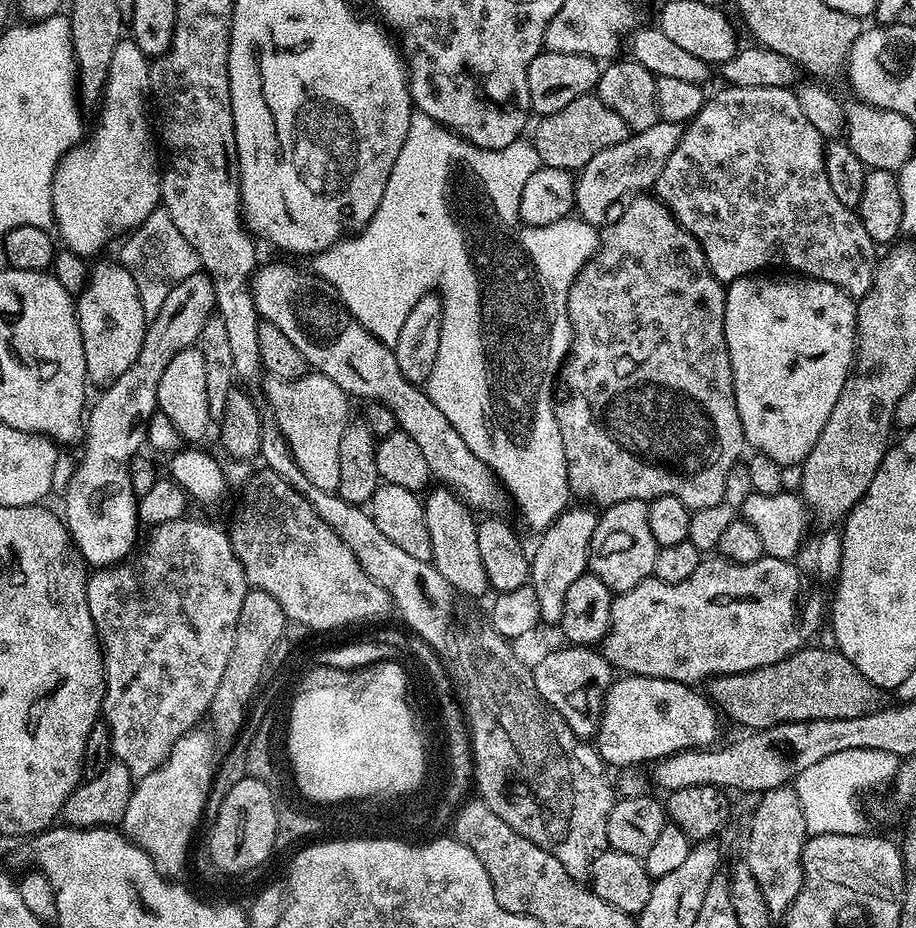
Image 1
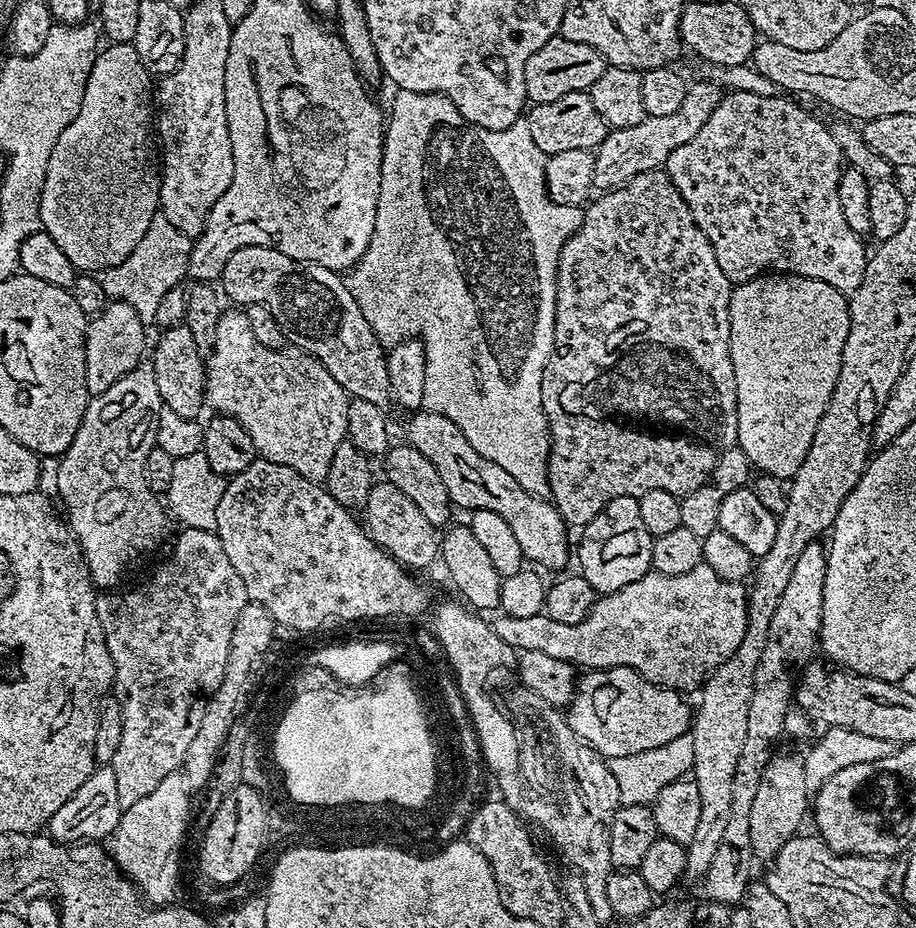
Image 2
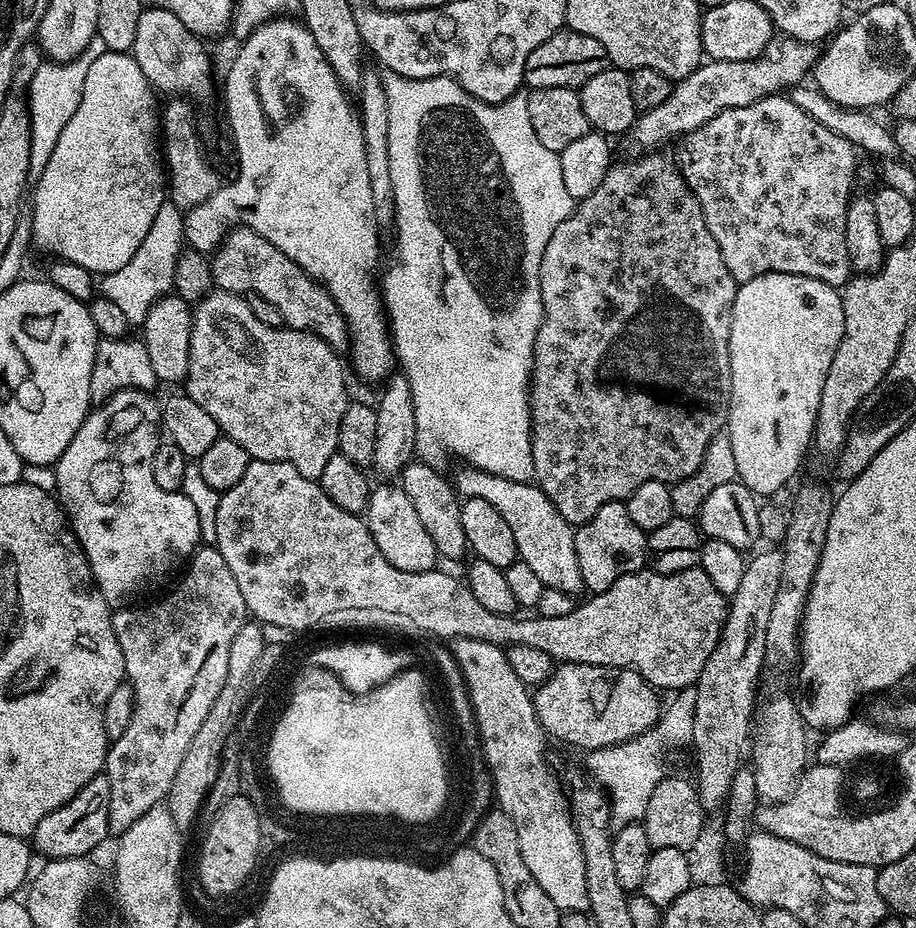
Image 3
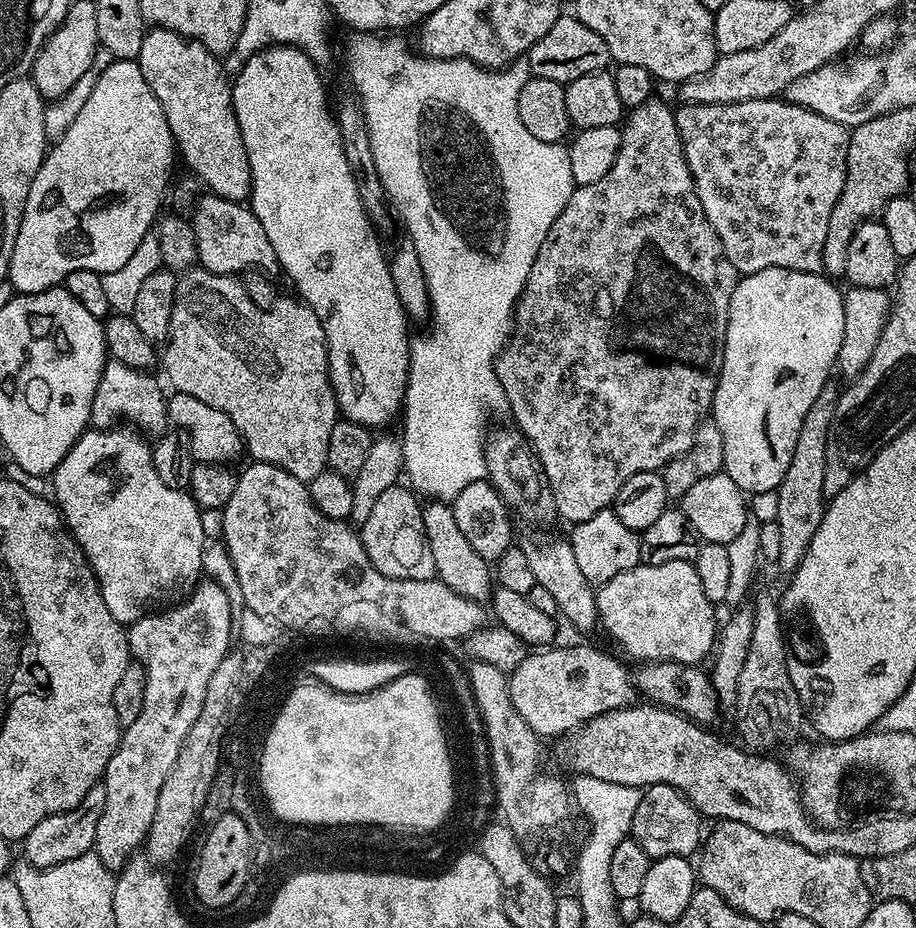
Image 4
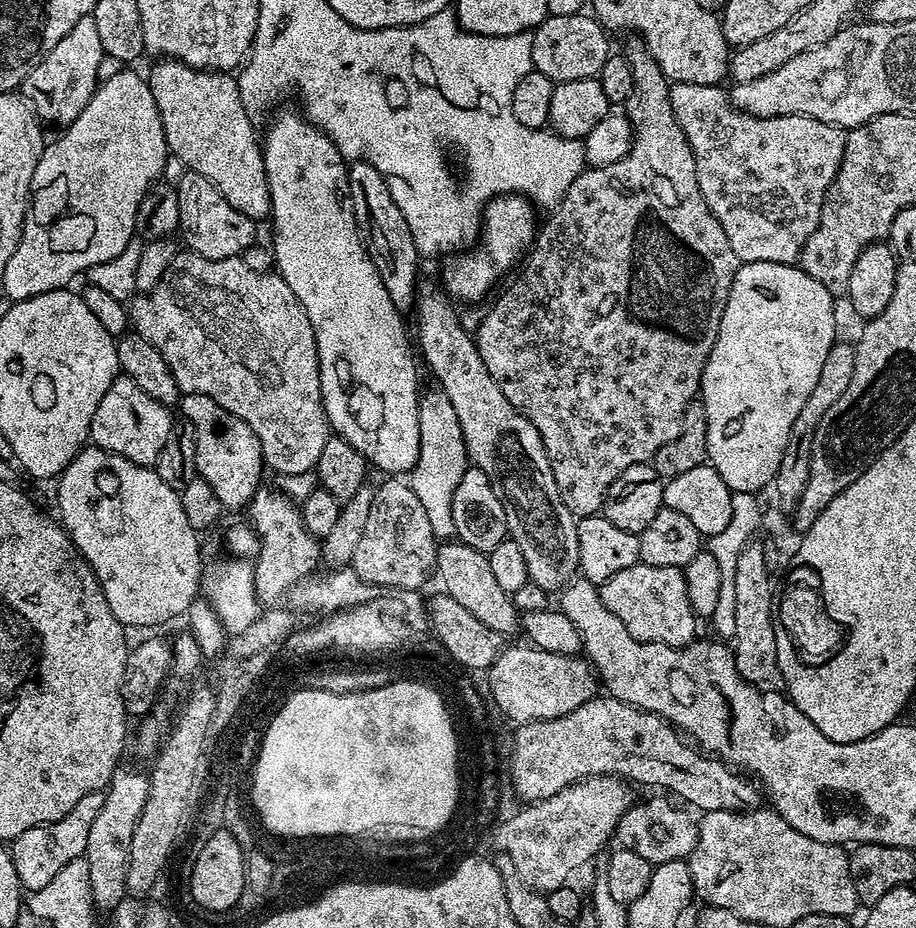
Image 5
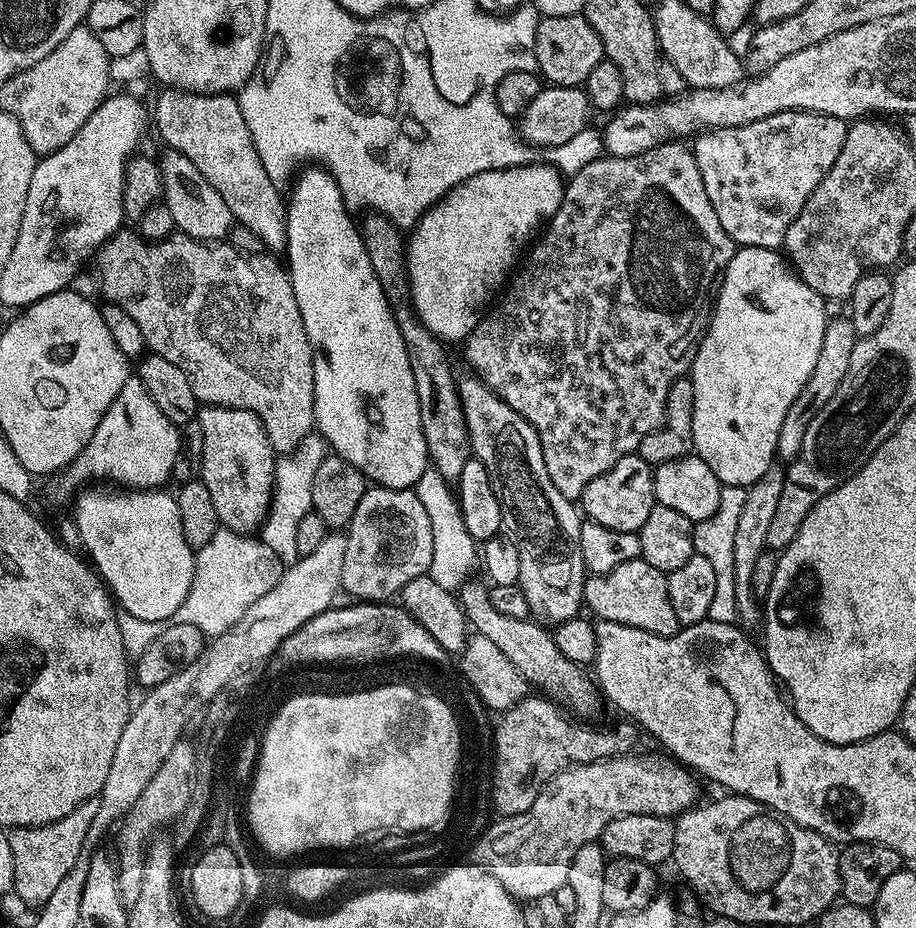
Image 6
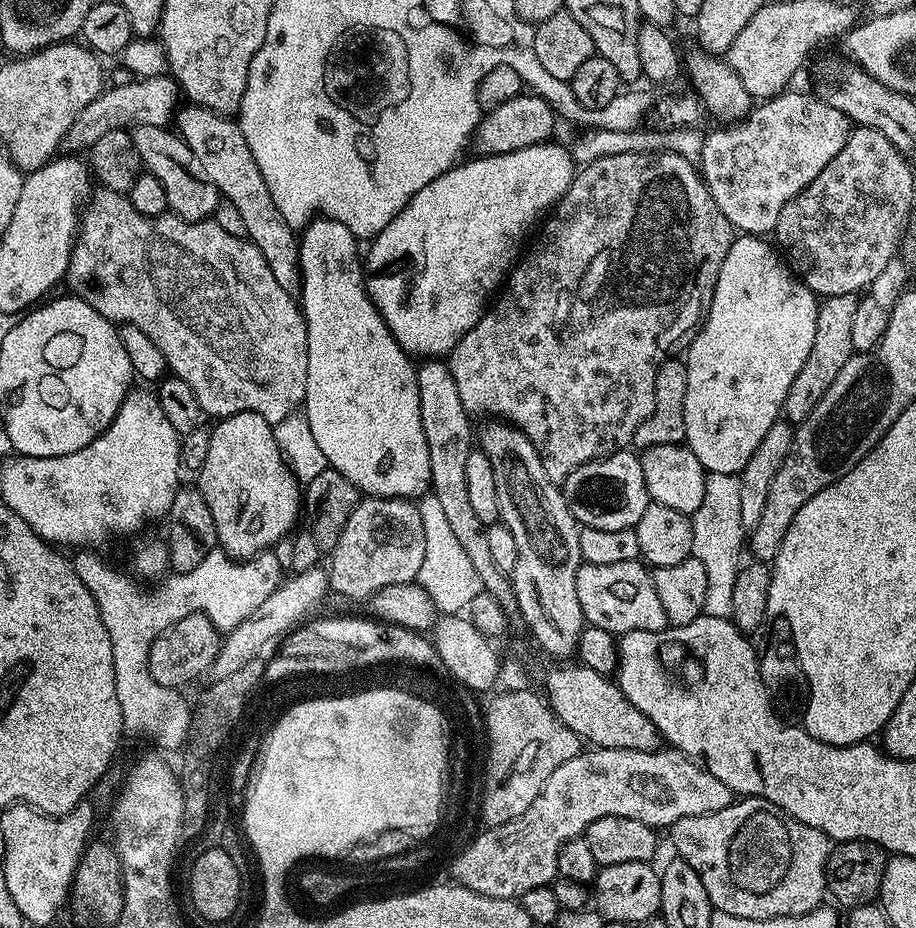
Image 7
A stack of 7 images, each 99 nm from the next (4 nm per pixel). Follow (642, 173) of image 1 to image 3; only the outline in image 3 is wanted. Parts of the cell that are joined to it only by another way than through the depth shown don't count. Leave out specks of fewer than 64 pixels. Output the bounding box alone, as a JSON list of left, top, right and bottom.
[630,38,817,150]

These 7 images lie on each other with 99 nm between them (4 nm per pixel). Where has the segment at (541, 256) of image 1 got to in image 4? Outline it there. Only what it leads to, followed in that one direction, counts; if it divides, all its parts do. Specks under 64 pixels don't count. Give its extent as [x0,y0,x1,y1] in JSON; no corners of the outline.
[348,34,574,502]

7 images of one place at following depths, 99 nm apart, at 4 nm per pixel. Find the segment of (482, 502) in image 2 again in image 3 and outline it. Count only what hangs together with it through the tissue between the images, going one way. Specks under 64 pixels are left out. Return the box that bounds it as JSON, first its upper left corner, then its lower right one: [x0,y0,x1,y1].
[454,466,585,598]

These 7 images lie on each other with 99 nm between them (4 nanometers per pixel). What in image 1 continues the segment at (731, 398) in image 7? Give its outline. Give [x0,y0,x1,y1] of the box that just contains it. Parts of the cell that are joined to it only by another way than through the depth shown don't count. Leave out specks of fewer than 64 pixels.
[724,274,857,465]

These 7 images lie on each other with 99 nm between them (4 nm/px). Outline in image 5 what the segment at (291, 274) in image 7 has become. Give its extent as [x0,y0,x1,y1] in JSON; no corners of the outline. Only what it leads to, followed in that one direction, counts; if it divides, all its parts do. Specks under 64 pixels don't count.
[146,58,272,222]

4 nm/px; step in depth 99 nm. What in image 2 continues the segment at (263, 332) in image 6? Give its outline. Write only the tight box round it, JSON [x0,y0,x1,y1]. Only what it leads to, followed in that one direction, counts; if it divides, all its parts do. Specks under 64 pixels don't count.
[204,310,350,482]

